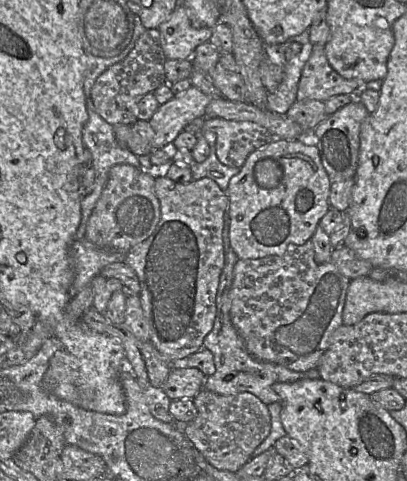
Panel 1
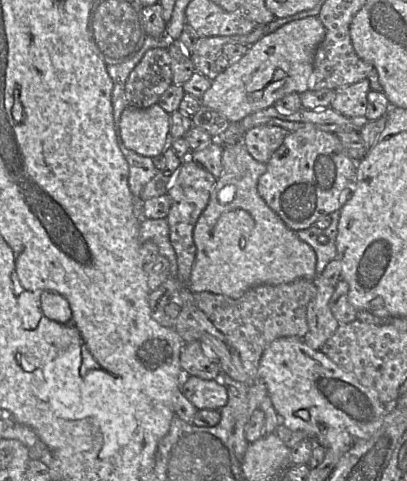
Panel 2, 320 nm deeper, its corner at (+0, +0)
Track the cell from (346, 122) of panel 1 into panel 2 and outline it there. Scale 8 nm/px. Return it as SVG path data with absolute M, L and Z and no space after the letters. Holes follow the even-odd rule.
M367 79L361 80L355 84L343 86L335 90L335 98L332 101L330 108L351 119L365 119L368 107L368 92L371 90L370 82Z

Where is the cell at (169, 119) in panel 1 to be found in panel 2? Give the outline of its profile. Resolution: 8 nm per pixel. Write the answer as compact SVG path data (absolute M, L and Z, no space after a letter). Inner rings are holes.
M318 17L295 20L264 35L238 61L213 75L211 86L200 99L201 105L219 112L230 123L237 123L290 93L311 90L314 55L324 37L325 27Z

